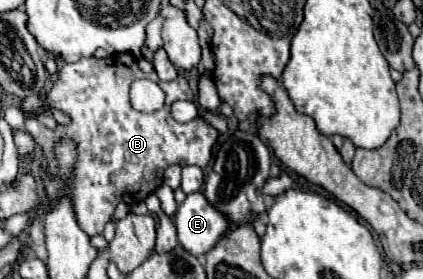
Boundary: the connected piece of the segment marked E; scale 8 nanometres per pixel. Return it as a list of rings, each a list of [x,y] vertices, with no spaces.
[[[191,193],[177,209],[177,239],[191,255],[199,257],[227,233],[227,219],[207,203],[203,193]]]

